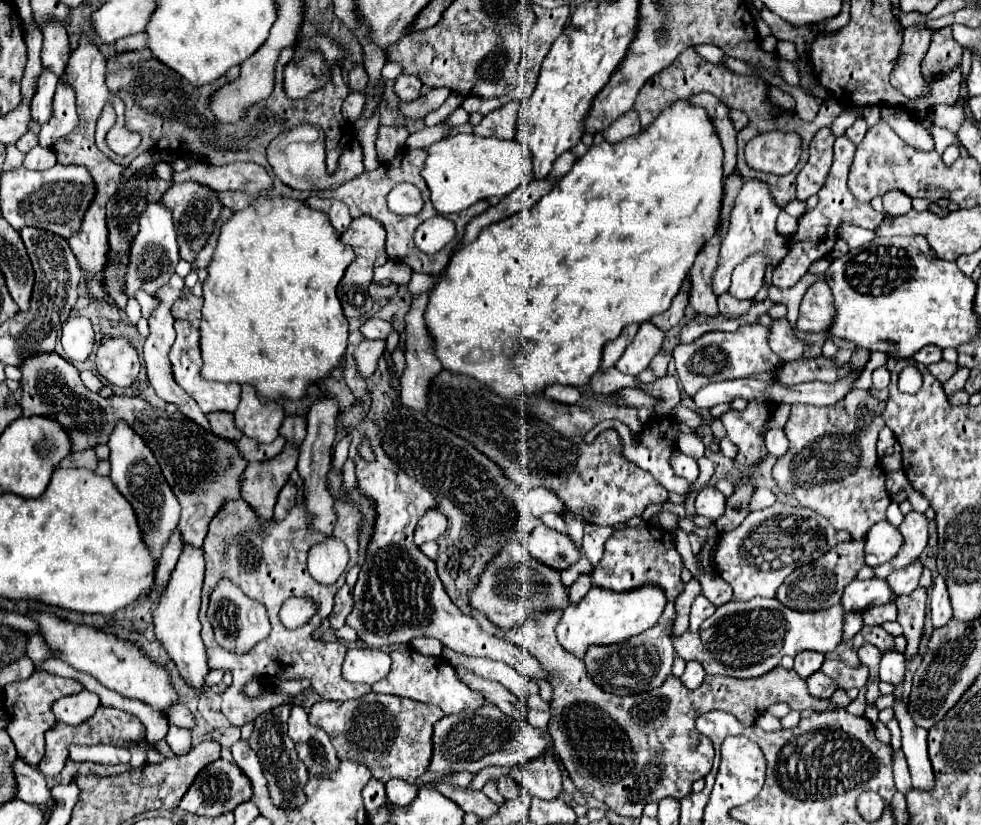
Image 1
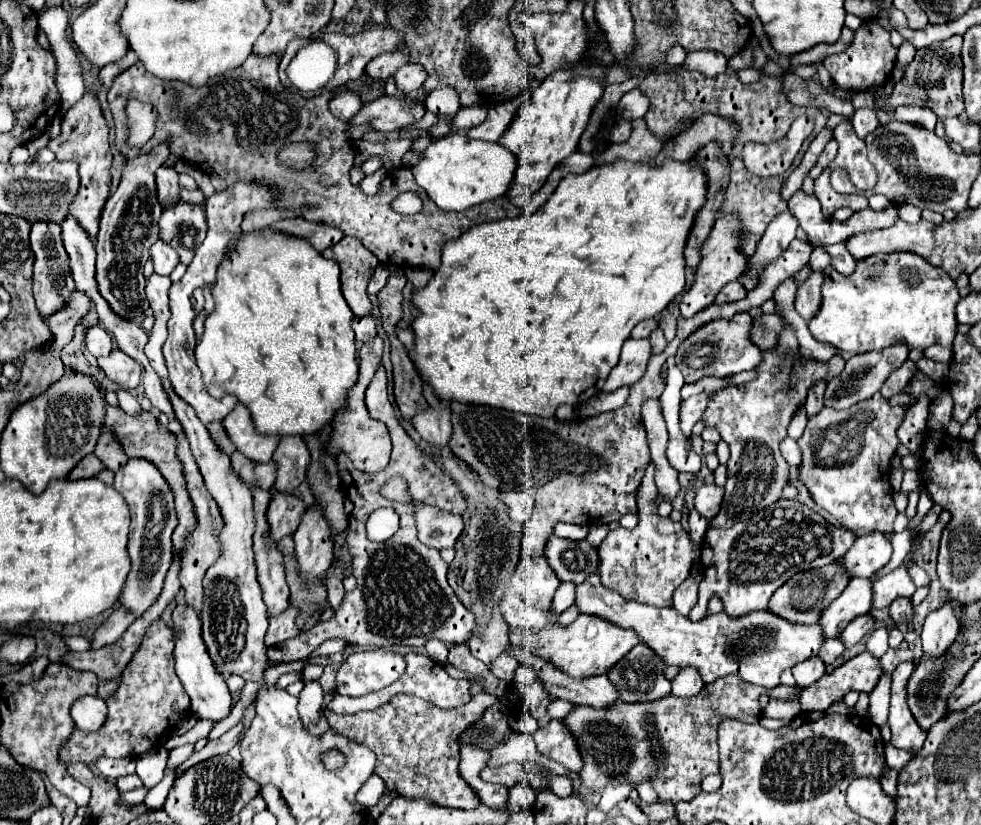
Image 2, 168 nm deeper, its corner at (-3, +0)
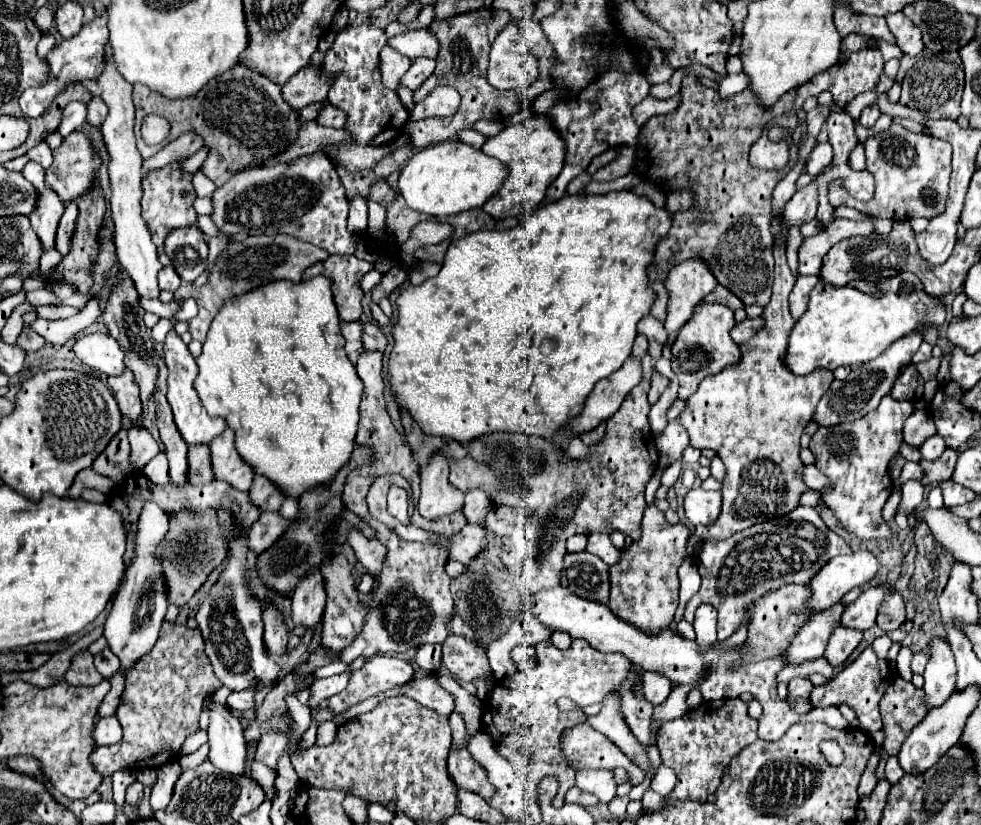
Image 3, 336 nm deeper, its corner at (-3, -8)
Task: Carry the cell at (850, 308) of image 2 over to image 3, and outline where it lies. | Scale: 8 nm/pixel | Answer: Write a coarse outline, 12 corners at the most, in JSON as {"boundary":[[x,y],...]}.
{"boundary":[[920,278],[882,298],[816,284],[788,336],[798,376],[874,360],[900,336],[940,326]]}

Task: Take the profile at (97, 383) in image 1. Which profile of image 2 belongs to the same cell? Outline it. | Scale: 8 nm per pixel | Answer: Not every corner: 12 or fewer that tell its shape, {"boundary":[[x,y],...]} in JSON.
{"boundary":[[116,390],[120,408],[136,414],[140,404],[128,390]]}

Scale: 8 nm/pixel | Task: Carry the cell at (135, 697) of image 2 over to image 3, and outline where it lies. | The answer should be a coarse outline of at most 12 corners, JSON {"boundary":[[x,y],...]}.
{"boundary":[[164,622],[126,676],[102,776],[176,760],[222,686],[202,632]]}

